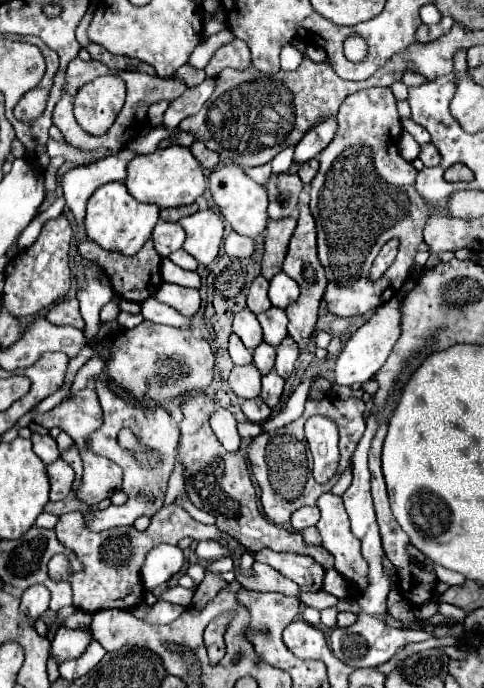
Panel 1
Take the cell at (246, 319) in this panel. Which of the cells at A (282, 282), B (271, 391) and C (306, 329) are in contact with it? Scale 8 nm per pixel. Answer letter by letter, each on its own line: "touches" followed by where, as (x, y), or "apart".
A: apart
B: apart
C: apart

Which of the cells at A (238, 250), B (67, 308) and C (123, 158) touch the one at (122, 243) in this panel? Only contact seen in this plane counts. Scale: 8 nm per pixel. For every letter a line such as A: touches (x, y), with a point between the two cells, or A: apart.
A: apart
B: apart
C: touches (89, 198)

